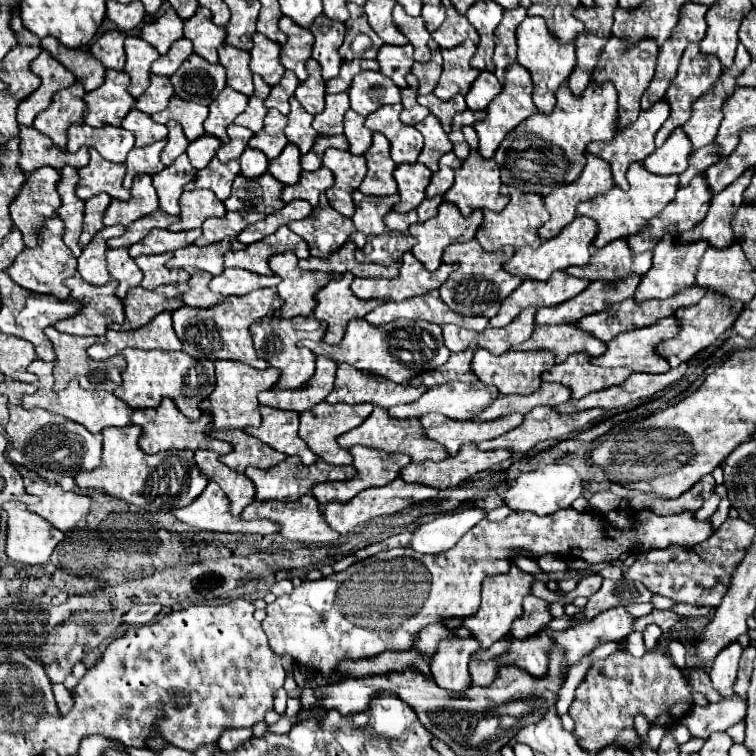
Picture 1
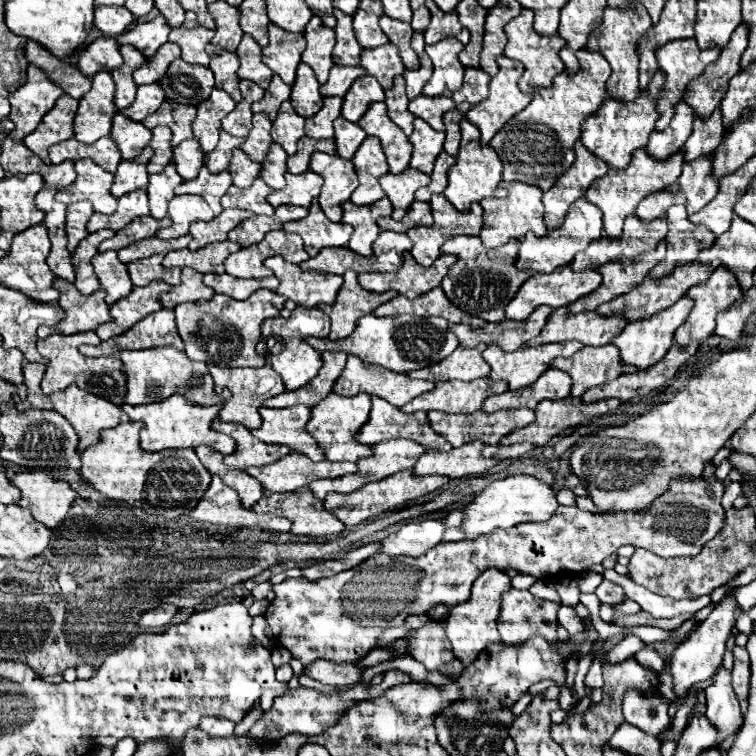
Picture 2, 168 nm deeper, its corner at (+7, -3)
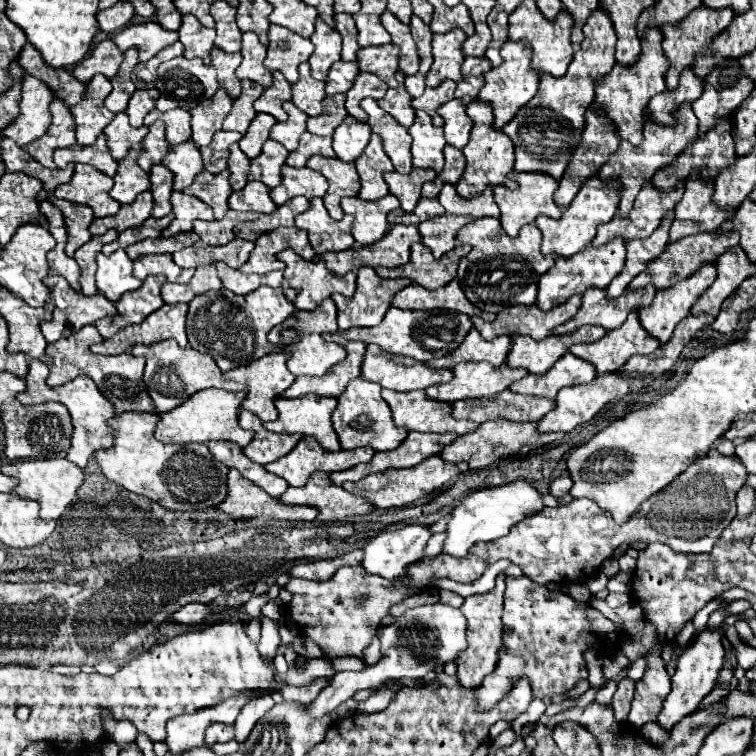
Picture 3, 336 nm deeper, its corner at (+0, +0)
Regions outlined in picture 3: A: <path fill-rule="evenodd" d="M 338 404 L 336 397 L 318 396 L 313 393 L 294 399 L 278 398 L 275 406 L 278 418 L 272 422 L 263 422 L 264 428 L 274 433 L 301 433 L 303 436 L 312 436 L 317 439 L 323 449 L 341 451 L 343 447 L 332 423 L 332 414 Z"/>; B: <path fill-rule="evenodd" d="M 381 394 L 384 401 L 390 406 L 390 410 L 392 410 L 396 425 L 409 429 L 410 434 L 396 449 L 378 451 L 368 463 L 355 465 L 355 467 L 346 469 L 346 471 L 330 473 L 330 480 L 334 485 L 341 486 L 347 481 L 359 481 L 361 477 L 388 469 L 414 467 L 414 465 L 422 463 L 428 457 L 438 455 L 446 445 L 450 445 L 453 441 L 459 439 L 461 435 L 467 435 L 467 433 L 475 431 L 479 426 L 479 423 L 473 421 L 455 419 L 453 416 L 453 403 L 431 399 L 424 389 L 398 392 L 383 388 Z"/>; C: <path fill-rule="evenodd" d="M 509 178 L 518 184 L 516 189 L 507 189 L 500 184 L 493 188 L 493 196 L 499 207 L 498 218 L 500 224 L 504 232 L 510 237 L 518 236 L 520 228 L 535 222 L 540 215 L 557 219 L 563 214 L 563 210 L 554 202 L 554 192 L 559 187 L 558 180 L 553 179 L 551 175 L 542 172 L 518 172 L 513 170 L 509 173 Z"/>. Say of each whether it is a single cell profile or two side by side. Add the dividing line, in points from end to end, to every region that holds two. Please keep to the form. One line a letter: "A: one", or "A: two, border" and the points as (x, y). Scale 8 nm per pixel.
A: one
B: two, border (410, 431), (452, 431), (459, 435)
C: one

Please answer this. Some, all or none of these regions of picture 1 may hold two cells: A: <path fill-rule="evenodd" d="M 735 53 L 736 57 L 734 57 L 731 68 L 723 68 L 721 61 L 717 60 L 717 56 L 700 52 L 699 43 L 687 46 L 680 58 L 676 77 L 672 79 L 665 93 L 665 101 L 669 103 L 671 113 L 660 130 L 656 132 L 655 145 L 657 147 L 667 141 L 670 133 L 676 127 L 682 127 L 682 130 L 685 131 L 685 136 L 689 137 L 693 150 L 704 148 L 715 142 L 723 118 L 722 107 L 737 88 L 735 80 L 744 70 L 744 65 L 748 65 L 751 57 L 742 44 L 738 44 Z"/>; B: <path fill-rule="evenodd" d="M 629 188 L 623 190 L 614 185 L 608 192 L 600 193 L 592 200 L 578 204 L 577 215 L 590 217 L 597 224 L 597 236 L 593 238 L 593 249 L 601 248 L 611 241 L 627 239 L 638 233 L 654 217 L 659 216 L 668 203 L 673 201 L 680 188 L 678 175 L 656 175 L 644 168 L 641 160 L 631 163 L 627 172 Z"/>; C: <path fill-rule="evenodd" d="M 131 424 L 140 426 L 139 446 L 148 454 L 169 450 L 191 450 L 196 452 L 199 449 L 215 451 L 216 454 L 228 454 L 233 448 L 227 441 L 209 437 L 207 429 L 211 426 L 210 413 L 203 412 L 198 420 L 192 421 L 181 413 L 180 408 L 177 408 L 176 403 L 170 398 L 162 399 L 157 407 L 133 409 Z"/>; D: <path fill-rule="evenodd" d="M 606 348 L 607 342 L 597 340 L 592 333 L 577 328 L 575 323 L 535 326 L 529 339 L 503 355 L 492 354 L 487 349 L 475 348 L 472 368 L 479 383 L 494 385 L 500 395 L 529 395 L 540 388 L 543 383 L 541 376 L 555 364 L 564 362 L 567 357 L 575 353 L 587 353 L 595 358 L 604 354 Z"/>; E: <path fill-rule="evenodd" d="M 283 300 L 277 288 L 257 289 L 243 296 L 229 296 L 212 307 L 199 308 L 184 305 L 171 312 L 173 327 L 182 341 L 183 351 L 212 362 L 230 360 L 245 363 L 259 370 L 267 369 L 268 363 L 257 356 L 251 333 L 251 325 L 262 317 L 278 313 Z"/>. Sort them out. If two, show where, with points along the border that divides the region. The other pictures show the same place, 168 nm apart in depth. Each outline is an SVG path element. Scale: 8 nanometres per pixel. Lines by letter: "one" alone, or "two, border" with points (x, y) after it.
A: two, border (722, 67), (718, 79), (691, 105), (690, 116), (682, 126)
B: one
C: one
D: two, border (513, 349), (545, 349), (552, 353), (555, 363)
E: one

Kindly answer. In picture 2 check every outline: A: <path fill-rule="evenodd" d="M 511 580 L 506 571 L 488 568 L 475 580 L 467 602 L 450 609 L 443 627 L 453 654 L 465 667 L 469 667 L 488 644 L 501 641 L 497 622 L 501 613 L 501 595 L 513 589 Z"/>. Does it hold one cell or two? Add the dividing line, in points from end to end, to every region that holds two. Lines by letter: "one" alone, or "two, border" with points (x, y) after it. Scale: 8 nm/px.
A: one

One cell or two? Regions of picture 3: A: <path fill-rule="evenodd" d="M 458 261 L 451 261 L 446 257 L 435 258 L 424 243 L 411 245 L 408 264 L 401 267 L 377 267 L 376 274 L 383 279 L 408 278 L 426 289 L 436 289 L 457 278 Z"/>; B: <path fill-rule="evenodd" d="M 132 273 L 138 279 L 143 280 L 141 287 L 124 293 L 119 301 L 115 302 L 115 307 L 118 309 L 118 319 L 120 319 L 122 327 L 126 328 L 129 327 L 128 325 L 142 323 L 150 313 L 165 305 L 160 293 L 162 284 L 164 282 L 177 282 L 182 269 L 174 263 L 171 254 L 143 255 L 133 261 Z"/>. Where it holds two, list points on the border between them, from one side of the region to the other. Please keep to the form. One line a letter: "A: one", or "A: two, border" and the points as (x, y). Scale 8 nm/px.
A: one
B: two, border (143, 280), (148, 275), (159, 274), (167, 281)

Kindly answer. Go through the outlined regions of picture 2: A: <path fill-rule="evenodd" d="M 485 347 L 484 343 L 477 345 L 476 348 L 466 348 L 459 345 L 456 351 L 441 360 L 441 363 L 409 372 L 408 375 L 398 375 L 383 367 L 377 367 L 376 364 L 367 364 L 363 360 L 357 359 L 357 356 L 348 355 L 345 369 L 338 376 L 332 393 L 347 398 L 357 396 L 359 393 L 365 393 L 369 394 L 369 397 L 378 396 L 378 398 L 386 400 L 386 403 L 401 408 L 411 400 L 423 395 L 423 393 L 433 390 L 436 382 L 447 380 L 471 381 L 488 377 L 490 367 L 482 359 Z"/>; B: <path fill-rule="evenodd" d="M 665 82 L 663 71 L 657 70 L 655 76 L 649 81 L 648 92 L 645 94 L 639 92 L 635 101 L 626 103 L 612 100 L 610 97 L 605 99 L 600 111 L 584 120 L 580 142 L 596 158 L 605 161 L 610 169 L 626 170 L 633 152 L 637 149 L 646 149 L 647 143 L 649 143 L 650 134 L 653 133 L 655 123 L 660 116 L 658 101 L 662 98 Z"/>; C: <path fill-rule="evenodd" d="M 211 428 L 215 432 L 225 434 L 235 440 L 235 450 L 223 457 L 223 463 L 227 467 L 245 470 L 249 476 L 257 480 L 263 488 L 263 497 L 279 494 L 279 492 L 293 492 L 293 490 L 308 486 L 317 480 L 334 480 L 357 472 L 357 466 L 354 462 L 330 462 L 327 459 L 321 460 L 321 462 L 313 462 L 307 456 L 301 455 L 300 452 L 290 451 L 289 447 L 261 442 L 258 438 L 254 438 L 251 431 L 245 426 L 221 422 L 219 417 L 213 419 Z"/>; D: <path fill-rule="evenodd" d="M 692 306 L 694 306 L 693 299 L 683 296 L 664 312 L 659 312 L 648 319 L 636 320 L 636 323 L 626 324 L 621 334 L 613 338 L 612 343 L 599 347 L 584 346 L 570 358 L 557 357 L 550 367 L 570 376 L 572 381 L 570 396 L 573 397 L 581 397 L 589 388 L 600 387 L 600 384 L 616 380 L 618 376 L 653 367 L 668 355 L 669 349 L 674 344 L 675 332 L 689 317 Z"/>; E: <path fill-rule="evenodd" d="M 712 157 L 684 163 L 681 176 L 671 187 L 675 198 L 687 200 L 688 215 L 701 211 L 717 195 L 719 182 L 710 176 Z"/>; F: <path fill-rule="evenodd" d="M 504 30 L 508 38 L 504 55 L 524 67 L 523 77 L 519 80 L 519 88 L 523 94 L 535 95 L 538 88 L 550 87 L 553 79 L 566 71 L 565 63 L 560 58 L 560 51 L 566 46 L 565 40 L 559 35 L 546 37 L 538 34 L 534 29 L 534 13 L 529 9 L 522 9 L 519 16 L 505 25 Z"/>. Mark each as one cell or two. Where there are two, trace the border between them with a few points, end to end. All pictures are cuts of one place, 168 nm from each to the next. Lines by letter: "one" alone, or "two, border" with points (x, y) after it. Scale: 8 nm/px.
A: two, border (408, 376), (425, 380), (429, 379), (434, 383)
B: one
C: two, border (290, 451), (273, 463), (249, 466), (244, 469)
D: two, border (612, 342), (617, 348), (619, 359), (623, 363), (638, 369)
E: one
F: one

